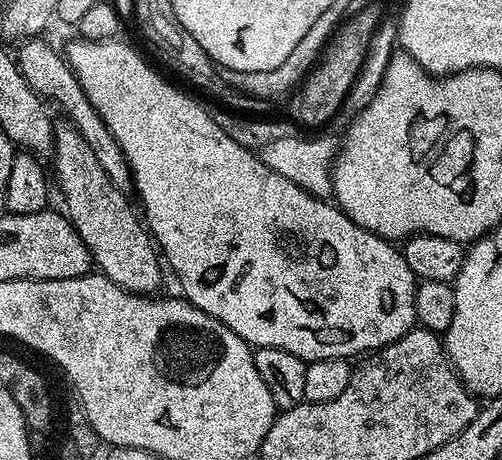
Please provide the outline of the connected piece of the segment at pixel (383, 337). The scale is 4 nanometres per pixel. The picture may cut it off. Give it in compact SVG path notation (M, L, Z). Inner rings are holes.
M80 37L74 38L74 43L69 48L64 48L63 54L69 68L81 82L81 87L87 93L91 105L103 117L103 121L111 129L115 141L123 149L123 153L129 159L129 168L133 171L135 192L141 198L140 206L143 208L143 219L149 228L150 236L155 240L164 262L177 274L181 282L180 294L188 302L193 303L203 313L223 321L223 325L230 327L243 341L247 341L254 348L270 347L271 349L283 349L287 353L295 353L295 357L306 361L314 359L349 359L364 356L366 353L378 351L380 347L391 345L399 341L407 332L413 330L417 323L417 310L413 299L417 296L418 280L411 273L404 254L397 251L390 240L379 237L351 221L340 207L324 198L311 195L295 181L287 181L279 177L261 160L260 154L254 153L250 148L239 145L239 141L231 141L219 125L215 125L212 114L204 111L195 100L181 91L176 91L161 75L156 75L147 64L141 60L141 55L133 47L121 43L120 38L107 41L91 41Z

